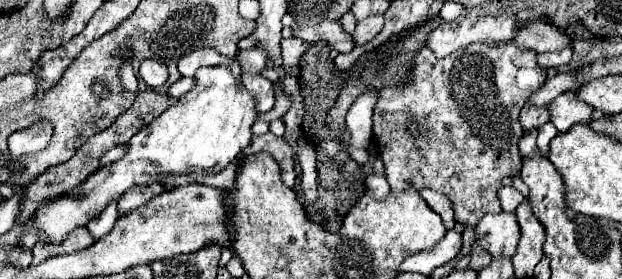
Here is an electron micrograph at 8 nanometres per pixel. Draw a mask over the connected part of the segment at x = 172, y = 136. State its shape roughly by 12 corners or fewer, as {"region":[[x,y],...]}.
{"region":[[228,67],[132,135],[122,159],[42,203],[18,247],[62,243],[128,189],[212,175],[250,145]]}

